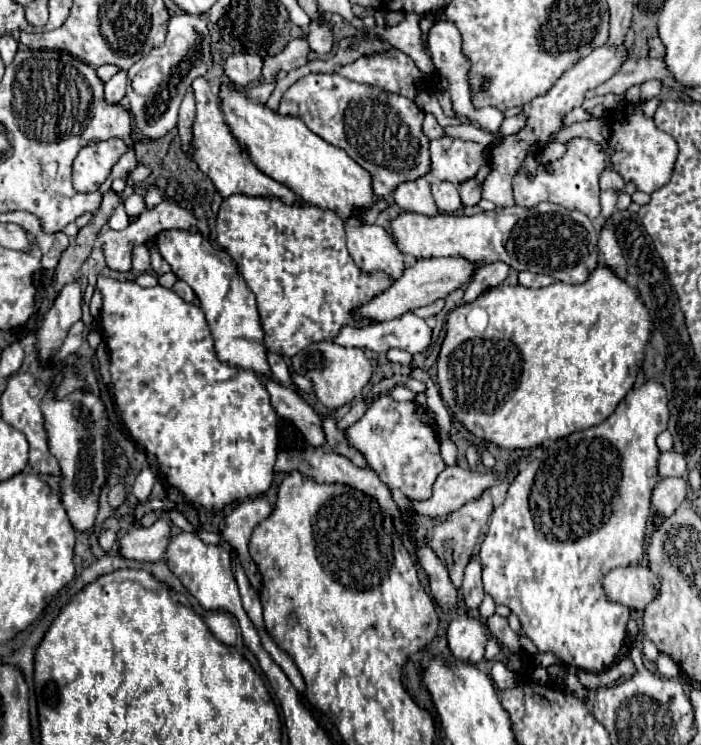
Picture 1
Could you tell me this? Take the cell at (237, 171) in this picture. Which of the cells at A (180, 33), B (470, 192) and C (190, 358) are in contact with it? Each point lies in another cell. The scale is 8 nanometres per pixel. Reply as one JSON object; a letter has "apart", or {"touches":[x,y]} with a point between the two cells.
{"A":{"touches":[195,79]},"B":"apart","C":"apart"}

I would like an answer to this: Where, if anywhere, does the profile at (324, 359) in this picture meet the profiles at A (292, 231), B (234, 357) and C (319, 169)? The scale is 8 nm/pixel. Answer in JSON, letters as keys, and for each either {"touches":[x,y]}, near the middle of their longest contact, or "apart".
{"A":{"touches":[308,346]},"B":"apart","C":"apart"}

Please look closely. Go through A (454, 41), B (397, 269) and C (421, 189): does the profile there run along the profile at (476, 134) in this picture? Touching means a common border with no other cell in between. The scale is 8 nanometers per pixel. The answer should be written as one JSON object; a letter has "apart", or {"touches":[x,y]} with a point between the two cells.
{"A":{"touches":[484,130]},"B":"apart","C":"apart"}

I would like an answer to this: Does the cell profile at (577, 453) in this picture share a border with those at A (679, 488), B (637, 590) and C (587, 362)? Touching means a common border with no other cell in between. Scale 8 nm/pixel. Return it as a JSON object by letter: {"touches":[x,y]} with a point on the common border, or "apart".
{"A":{"touches":[650,498]},"B":{"touches":[604,590]},"C":{"touches":[593,425]}}

